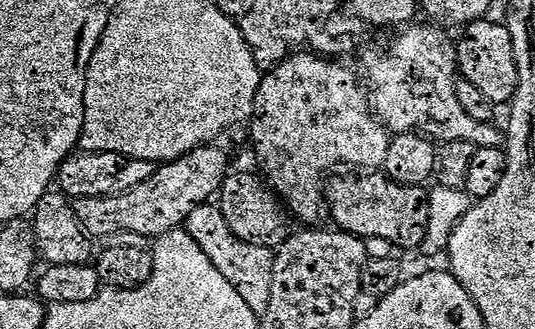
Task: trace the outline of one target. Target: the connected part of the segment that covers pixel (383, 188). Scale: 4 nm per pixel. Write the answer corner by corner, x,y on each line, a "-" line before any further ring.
336,173
326,183
326,211
339,230
363,240
386,238
400,249
422,247
430,225
428,200
429,192
423,186
395,183
383,173

